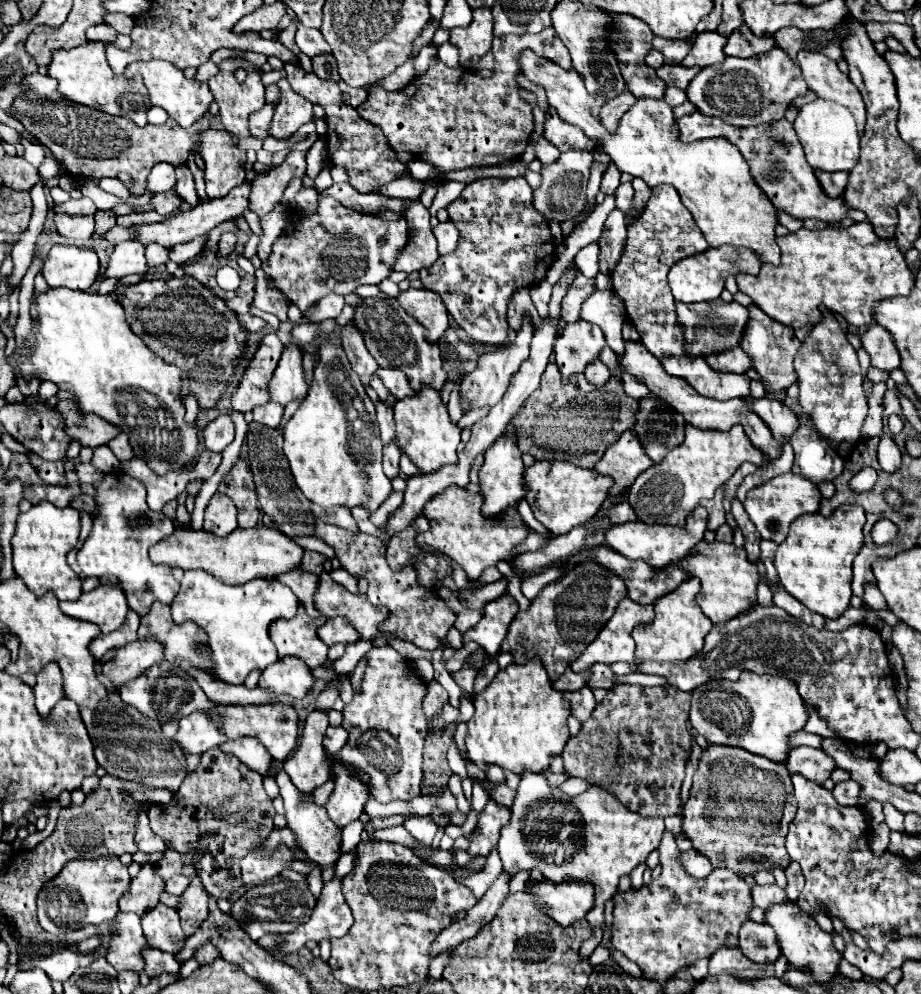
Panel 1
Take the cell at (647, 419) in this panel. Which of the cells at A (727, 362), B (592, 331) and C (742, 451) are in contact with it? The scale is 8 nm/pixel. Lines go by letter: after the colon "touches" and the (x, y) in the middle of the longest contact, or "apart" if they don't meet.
A: apart
B: apart
C: touches (674, 447)

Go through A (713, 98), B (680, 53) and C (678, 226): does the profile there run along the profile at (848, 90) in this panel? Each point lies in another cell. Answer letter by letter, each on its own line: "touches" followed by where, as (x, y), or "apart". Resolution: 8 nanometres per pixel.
A: touches (802, 76)
B: apart
C: apart

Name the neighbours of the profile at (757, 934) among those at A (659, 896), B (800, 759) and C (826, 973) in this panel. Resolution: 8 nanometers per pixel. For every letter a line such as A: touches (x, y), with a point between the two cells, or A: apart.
A: touches (739, 931)
B: apart
C: touches (776, 936)

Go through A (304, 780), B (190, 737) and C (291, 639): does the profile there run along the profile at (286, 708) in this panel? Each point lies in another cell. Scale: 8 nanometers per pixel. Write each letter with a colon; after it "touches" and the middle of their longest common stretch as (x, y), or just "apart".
A: touches (292, 751)
B: touches (220, 723)
C: apart

